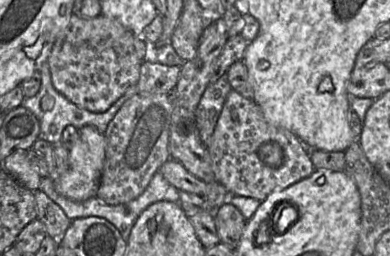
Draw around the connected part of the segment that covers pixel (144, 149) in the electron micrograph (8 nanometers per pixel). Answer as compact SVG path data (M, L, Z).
M134 94L124 102L104 133L105 160L96 197L108 205L137 198L161 165L170 159L169 135L173 99L169 94Z

